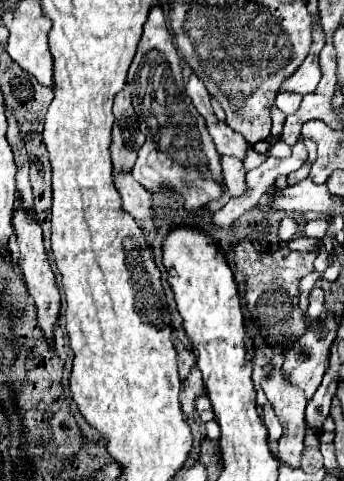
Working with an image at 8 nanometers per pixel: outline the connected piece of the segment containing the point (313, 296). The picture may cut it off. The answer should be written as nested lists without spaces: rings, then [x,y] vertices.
[[[313,287],[309,291],[309,317],[311,321],[317,321],[317,317],[321,317],[321,311],[325,309],[325,303],[323,303],[323,291],[319,287]]]

